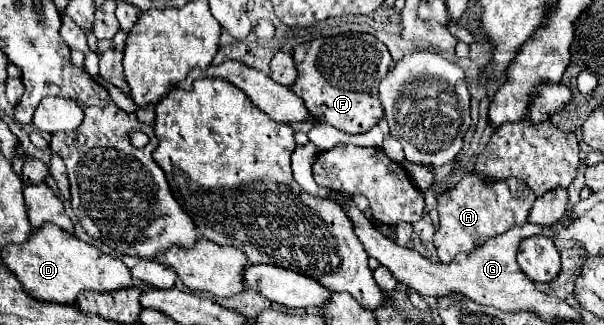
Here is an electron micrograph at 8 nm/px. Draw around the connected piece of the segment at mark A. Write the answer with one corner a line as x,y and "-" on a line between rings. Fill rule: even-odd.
466,175
456,187
438,195
440,229
434,235
434,247
442,263
452,263
458,253
470,253
484,241
506,233
510,227
528,223
528,213
536,195
528,185
516,177
508,177
498,183
484,183
478,175

